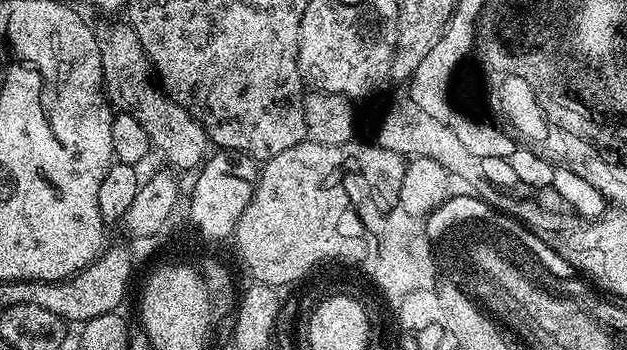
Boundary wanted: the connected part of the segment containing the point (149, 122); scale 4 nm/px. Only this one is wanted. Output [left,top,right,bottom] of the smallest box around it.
[95,24,213,189]

